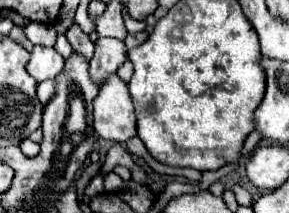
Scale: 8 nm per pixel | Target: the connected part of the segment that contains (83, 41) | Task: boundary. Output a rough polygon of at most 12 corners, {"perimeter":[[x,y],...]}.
{"perimeter":[[78,23],[66,31],[74,51],[86,59],[94,53],[94,43]]}

